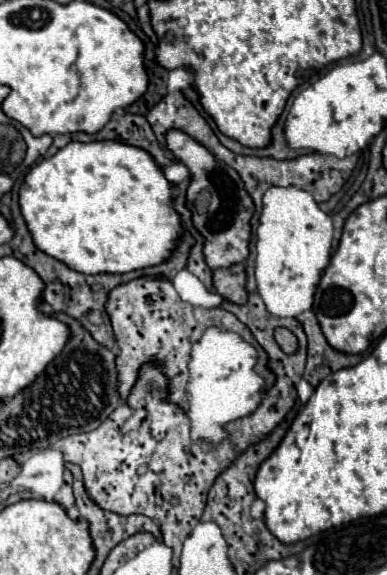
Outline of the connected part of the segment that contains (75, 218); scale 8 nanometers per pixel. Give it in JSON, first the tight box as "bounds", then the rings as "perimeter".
{"bounds":[19,141,181,275],"perimeter":[[[93,141],[93,143],[69,143],[67,147],[59,149],[59,153],[55,153],[49,159],[43,159],[41,163],[33,165],[31,171],[25,175],[25,181],[19,189],[19,207],[21,207],[21,215],[27,223],[27,229],[31,231],[31,237],[35,239],[35,247],[39,247],[39,251],[59,259],[61,263],[65,263],[67,267],[71,267],[73,271],[85,273],[85,275],[97,275],[97,273],[129,273],[135,269],[143,269],[143,267],[151,267],[151,265],[159,265],[163,263],[171,251],[177,245],[177,237],[181,233],[181,223],[179,223],[179,215],[173,211],[171,207],[171,185],[169,181],[163,177],[161,169],[157,167],[157,163],[153,161],[153,157],[137,147],[125,145],[121,141]]]}

